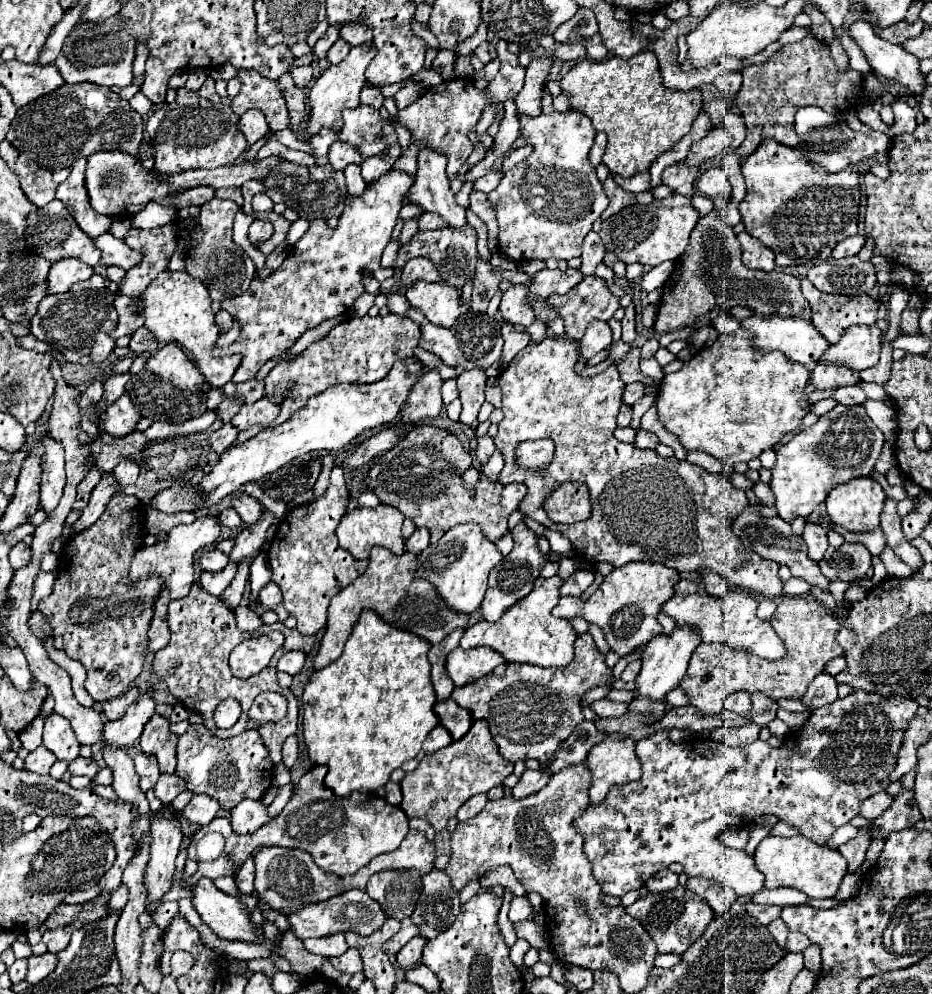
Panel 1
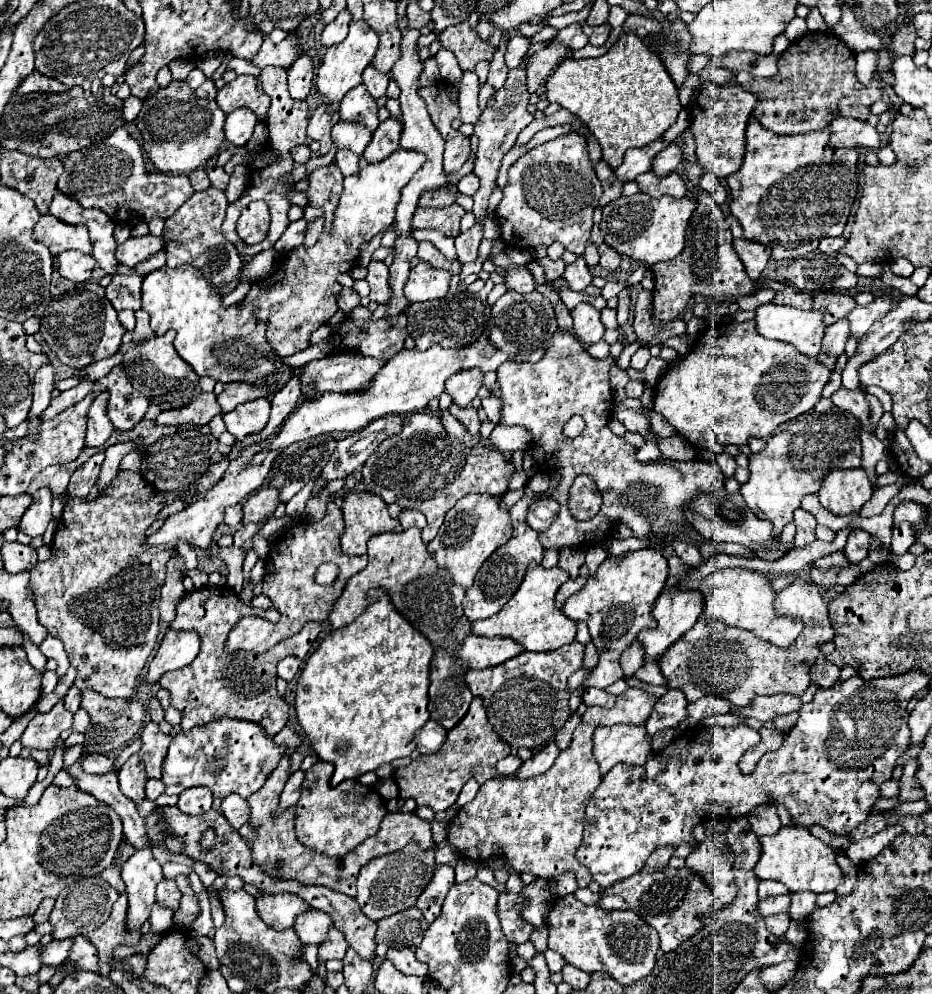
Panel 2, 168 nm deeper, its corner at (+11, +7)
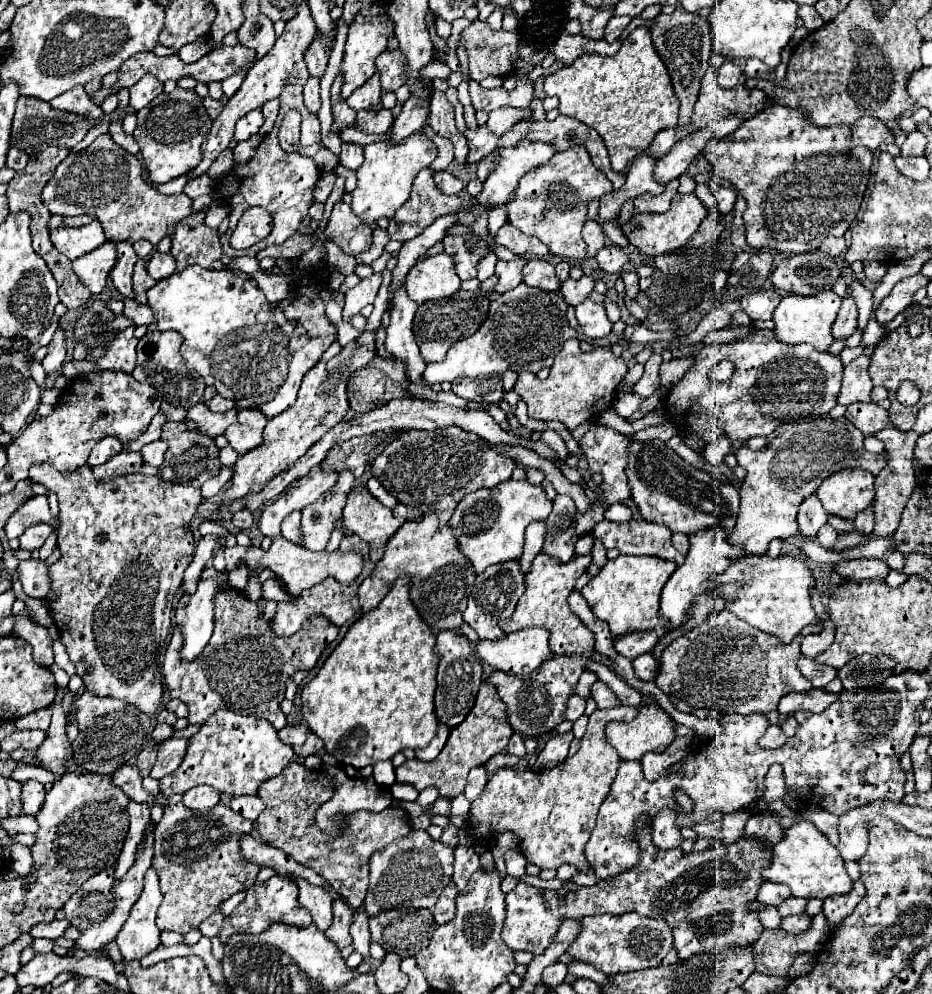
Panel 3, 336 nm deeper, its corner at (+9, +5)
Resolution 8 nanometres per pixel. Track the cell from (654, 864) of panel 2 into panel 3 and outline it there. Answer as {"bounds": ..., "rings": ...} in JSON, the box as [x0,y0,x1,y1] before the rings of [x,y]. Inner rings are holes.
{"bounds":[653,811,683,849],"rings":[[[663,811],[661,815],[657,815],[657,819],[653,819],[653,845],[657,849],[675,849],[683,843],[683,837],[679,833],[679,827],[675,825],[673,819],[673,811]]]}

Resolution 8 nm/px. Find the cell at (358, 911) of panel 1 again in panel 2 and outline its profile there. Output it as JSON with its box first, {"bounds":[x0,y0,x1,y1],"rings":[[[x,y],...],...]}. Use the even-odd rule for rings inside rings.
{"bounds":[257,893,309,931],"rings":[[[259,893],[257,899],[257,913],[259,917],[275,927],[277,931],[289,929],[295,923],[295,917],[305,911],[309,905],[295,893],[277,893],[277,895],[269,895],[269,893]]]}

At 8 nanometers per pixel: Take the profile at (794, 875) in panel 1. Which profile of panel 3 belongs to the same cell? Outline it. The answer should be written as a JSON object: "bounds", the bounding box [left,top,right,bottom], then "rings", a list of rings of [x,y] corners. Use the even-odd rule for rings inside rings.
{"bounds":[761,821,853,899],"rings":[[[809,821],[795,823],[791,829],[785,831],[783,839],[777,845],[773,845],[771,865],[761,871],[761,877],[763,881],[787,885],[795,897],[803,899],[825,899],[829,895],[847,893],[853,887],[853,881],[843,867],[839,851],[833,845],[829,845],[827,837],[819,833]]]}

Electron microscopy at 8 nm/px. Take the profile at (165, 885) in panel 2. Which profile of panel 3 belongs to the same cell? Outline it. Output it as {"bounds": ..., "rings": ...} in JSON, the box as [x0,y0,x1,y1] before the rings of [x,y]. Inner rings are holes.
{"bounds":[153,803,257,933],"rings":[[[183,803],[177,805],[167,805],[163,819],[155,827],[155,857],[153,857],[153,867],[159,873],[159,883],[161,883],[161,893],[163,893],[163,903],[159,905],[157,911],[157,927],[175,931],[175,933],[189,933],[191,929],[199,927],[203,919],[207,919],[217,905],[223,899],[229,899],[233,893],[241,889],[249,889],[257,877],[257,867],[249,867],[249,863],[241,863],[239,851],[237,851],[237,839],[243,833],[251,833],[253,823],[247,819],[241,819],[235,811],[229,811],[227,805],[215,805],[209,811],[189,811]]]}

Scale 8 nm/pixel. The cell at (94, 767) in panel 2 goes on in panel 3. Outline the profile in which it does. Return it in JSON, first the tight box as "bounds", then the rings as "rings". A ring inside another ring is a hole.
{"bounds":[111,763,167,805],"rings":[[[125,763],[125,765],[117,767],[117,769],[111,773],[111,781],[113,781],[113,785],[121,787],[127,797],[131,797],[131,799],[135,799],[135,801],[149,801],[151,805],[155,805],[155,803],[167,805],[167,797],[165,797],[165,795],[161,795],[159,799],[147,795],[147,791],[145,791],[143,785],[141,785],[139,771],[137,771],[137,767],[131,765],[131,763]]]}

